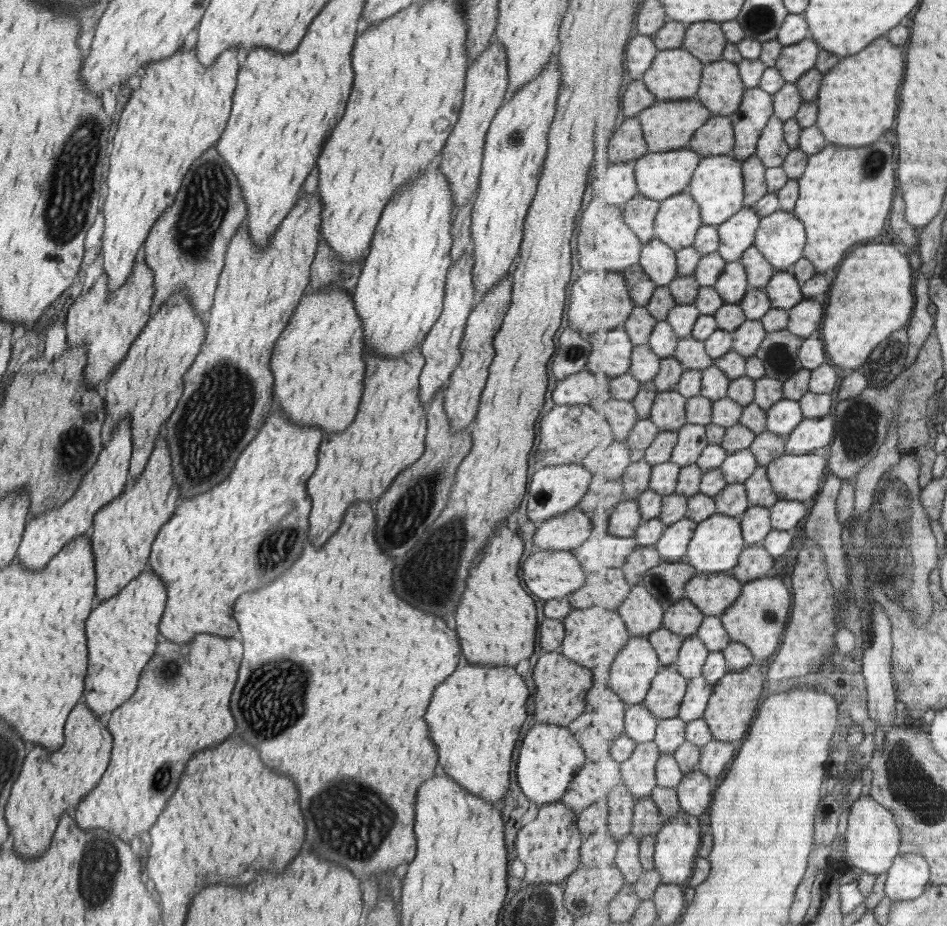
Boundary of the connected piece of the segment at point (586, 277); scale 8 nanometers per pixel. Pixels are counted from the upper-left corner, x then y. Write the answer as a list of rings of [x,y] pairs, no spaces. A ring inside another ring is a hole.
[[[577,271],[569,287],[566,316],[569,326],[587,337],[598,331],[610,332],[624,328],[637,305],[622,271]]]

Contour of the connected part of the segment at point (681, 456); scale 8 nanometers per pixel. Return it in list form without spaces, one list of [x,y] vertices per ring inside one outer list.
[[[690,423],[679,432],[681,440],[676,447],[672,461],[683,467],[698,463],[705,450],[711,445],[708,425]]]

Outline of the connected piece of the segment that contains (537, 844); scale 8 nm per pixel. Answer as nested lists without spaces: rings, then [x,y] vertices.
[[[543,804],[536,819],[518,831],[516,852],[526,867],[526,883],[563,884],[581,866],[579,852],[583,840],[577,829],[577,815],[565,804]]]

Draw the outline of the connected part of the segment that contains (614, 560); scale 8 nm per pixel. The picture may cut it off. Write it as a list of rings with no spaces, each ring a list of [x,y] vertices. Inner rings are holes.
[[[593,522],[589,537],[571,553],[580,560],[584,570],[590,573],[600,569],[624,568],[640,543],[636,537],[618,536],[602,532],[600,525]]]

